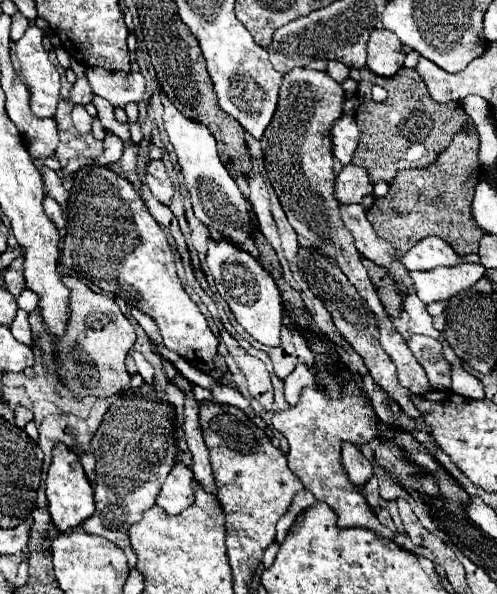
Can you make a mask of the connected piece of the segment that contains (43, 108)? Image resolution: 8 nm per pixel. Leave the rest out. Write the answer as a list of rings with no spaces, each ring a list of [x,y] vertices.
[[[30,26],[16,42],[16,58],[20,60],[20,72],[30,90],[32,112],[42,118],[52,118],[60,98],[60,74],[48,60],[42,36],[44,32],[38,26]]]

